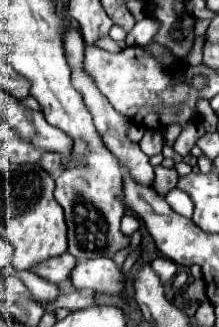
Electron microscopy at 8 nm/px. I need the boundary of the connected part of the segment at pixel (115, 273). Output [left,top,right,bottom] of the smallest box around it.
[70,258,122,292]

